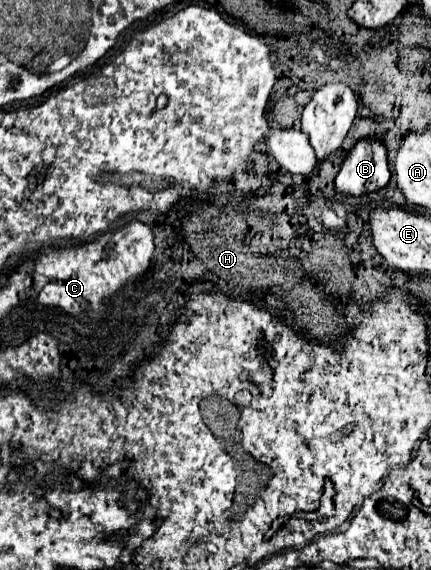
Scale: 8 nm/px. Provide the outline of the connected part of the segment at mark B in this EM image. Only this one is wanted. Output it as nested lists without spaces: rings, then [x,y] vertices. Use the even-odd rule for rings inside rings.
[[[361,138],[355,142],[355,146],[349,150],[347,158],[341,164],[341,170],[335,178],[337,192],[347,192],[353,196],[359,196],[363,192],[375,192],[379,188],[385,188],[389,184],[389,166],[387,166],[387,148],[379,138]]]

